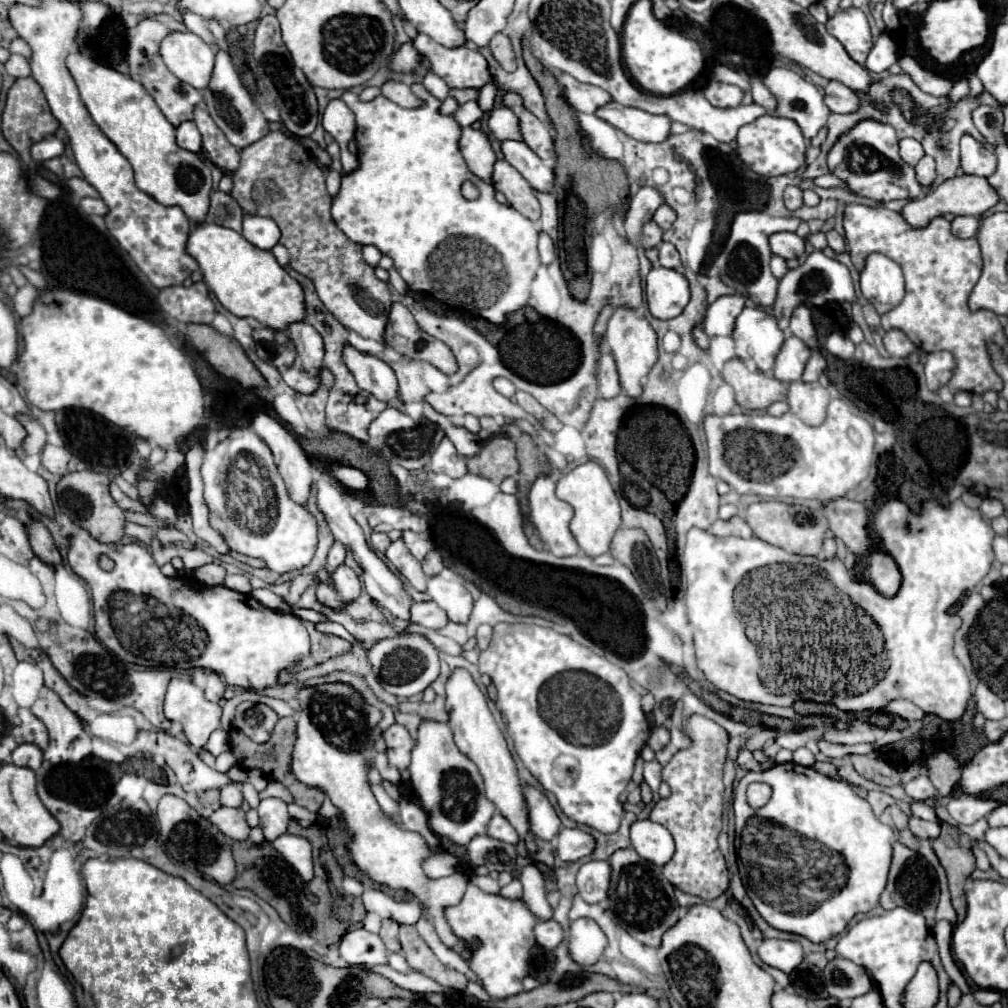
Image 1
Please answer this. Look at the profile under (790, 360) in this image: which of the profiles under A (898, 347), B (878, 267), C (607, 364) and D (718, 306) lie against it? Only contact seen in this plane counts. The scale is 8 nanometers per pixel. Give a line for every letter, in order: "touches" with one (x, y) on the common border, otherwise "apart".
A: apart
B: apart
C: apart
D: apart

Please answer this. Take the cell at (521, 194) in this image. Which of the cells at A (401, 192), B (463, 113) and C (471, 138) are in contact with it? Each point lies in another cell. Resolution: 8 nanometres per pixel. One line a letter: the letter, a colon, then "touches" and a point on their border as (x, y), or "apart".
A: touches (522, 214)
B: apart
C: touches (493, 170)

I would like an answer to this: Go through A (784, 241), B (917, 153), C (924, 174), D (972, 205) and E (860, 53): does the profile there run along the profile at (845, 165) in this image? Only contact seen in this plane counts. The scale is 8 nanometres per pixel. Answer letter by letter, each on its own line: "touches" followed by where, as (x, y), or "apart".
A: apart
B: touches (901, 157)
C: touches (917, 181)
D: touches (918, 197)
E: apart

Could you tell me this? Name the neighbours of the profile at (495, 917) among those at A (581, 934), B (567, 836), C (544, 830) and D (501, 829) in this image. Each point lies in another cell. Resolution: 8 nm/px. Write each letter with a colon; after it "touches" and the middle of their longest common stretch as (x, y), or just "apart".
A: apart
B: apart
C: apart
D: apart

